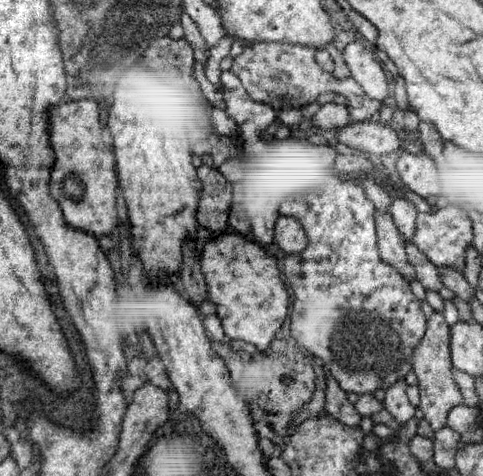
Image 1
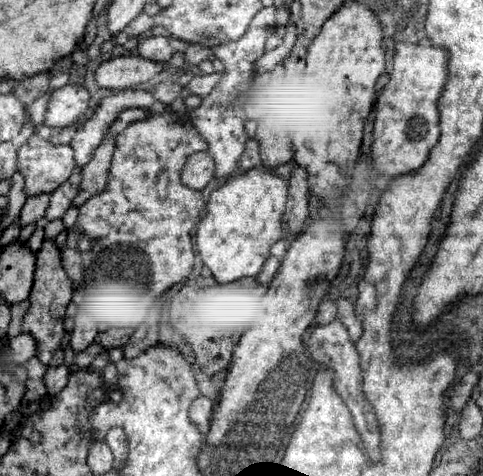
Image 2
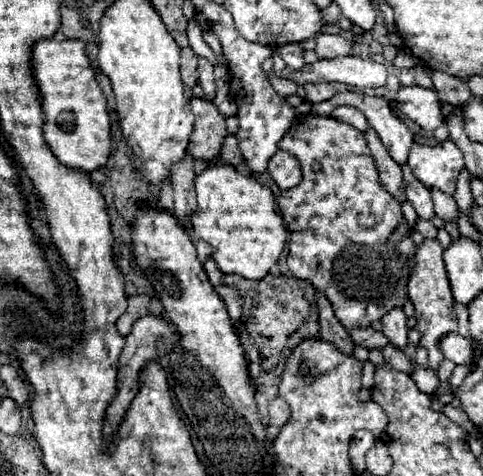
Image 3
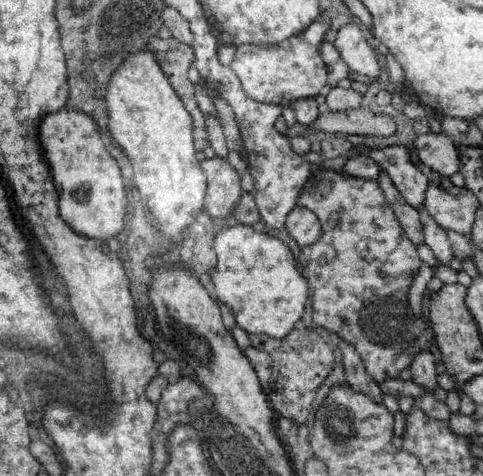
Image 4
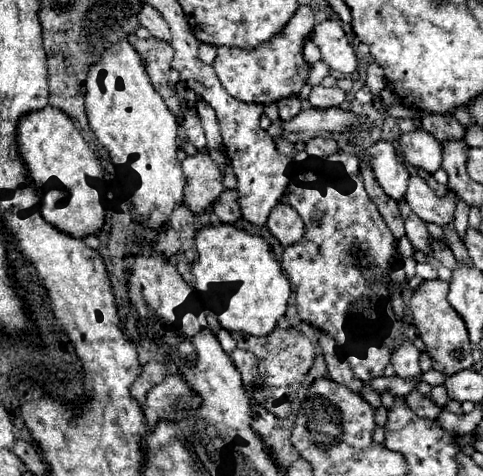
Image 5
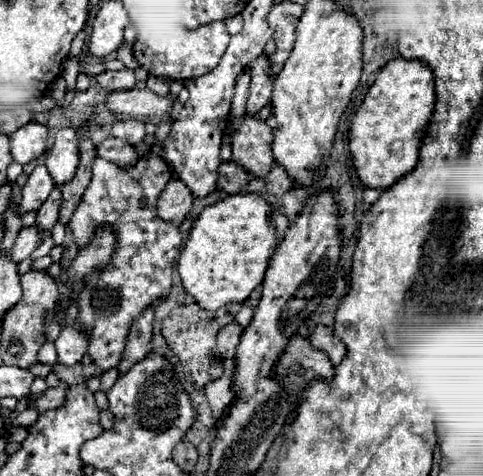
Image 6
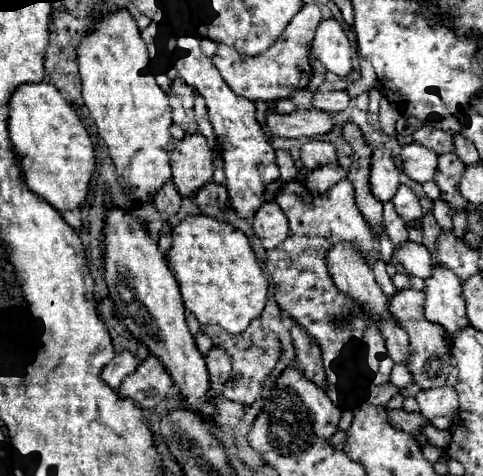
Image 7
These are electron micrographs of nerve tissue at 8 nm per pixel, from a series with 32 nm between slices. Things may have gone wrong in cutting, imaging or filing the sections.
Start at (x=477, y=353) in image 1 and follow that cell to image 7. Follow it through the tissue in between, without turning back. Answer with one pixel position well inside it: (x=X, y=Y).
(x=445, y=303)

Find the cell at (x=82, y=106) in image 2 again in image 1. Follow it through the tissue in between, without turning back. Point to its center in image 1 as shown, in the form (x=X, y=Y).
(x=418, y=173)

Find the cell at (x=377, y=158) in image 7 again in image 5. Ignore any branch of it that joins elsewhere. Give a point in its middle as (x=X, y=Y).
(x=386, y=168)

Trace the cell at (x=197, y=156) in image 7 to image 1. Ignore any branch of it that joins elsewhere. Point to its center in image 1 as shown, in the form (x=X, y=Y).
(x=216, y=202)

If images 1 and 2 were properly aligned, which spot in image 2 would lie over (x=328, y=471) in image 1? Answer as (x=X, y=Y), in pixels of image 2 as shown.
(x=150, y=406)

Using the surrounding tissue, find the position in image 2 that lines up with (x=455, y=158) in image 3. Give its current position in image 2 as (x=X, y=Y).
(x=27, y=156)

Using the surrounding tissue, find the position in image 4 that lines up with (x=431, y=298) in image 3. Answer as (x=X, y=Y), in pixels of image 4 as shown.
(x=459, y=345)

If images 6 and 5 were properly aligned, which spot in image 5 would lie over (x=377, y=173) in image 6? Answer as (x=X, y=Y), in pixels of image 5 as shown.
(x=80, y=216)

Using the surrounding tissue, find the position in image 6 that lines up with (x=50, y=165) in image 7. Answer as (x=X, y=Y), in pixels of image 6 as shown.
(x=394, y=139)

